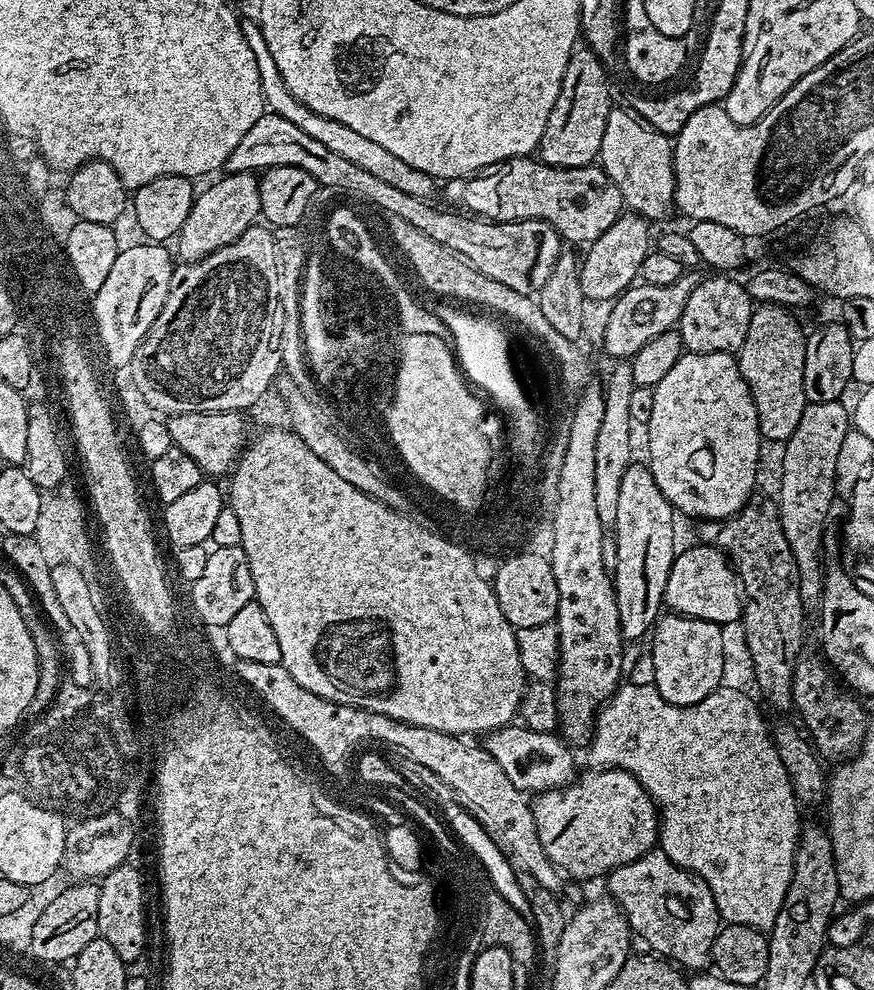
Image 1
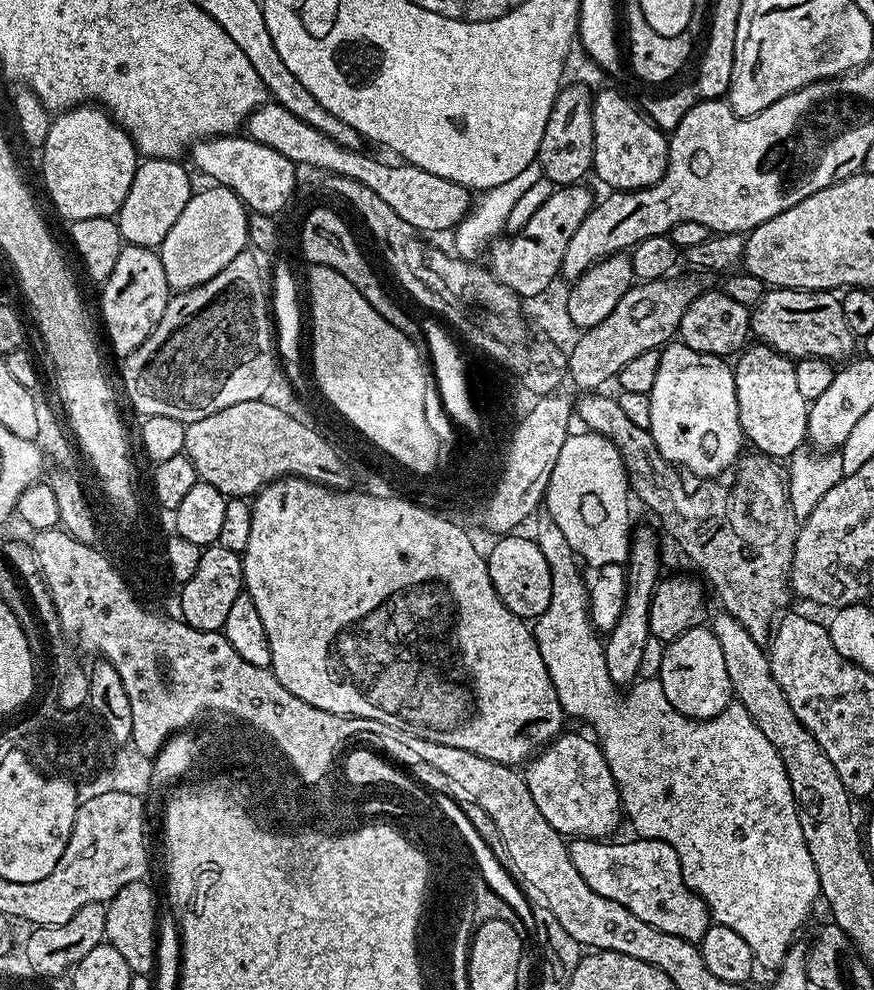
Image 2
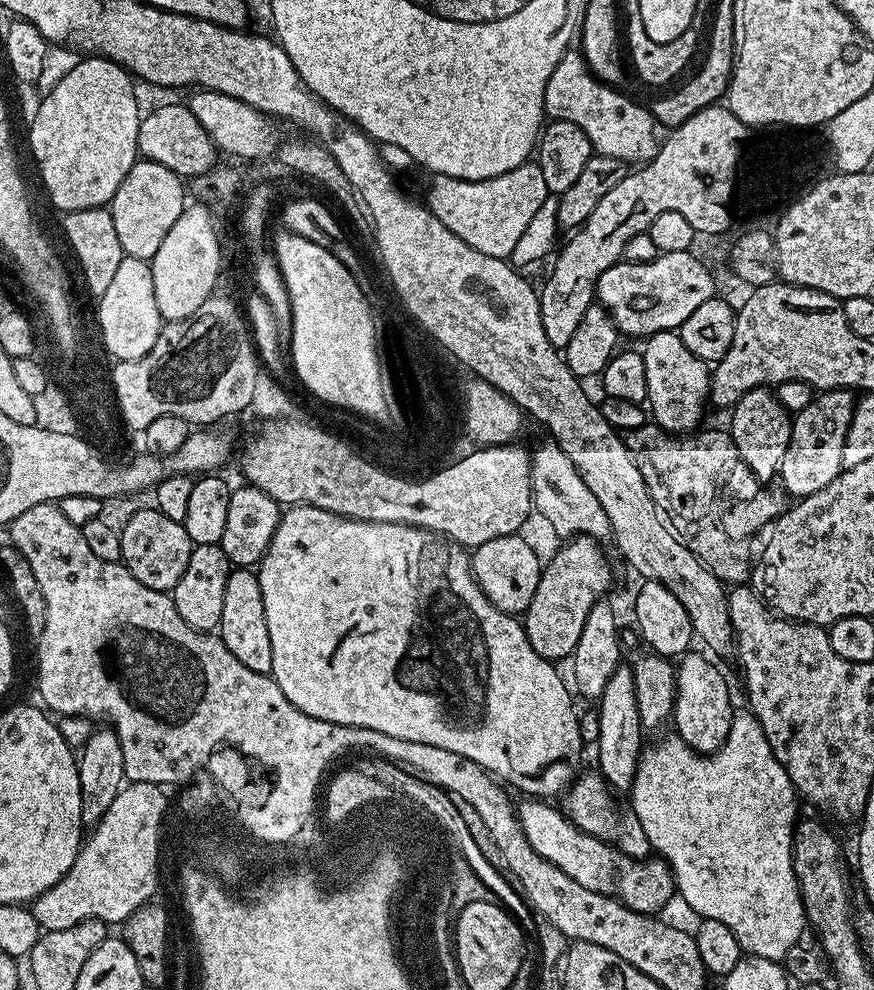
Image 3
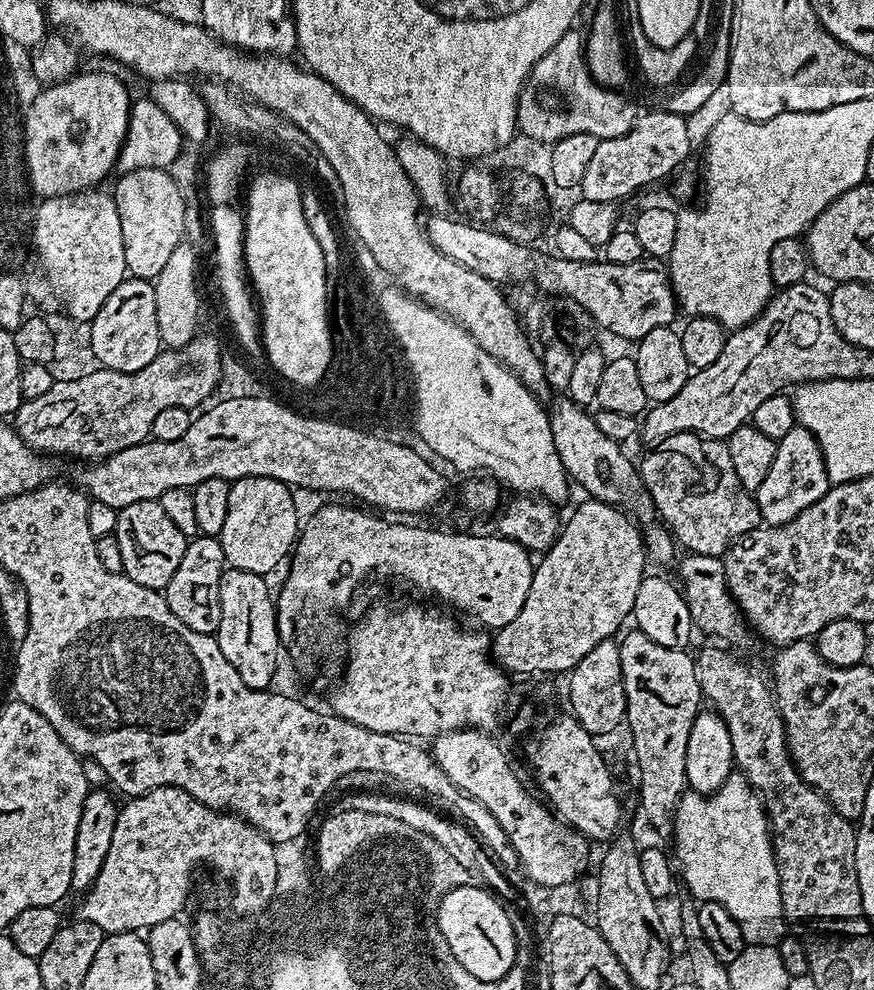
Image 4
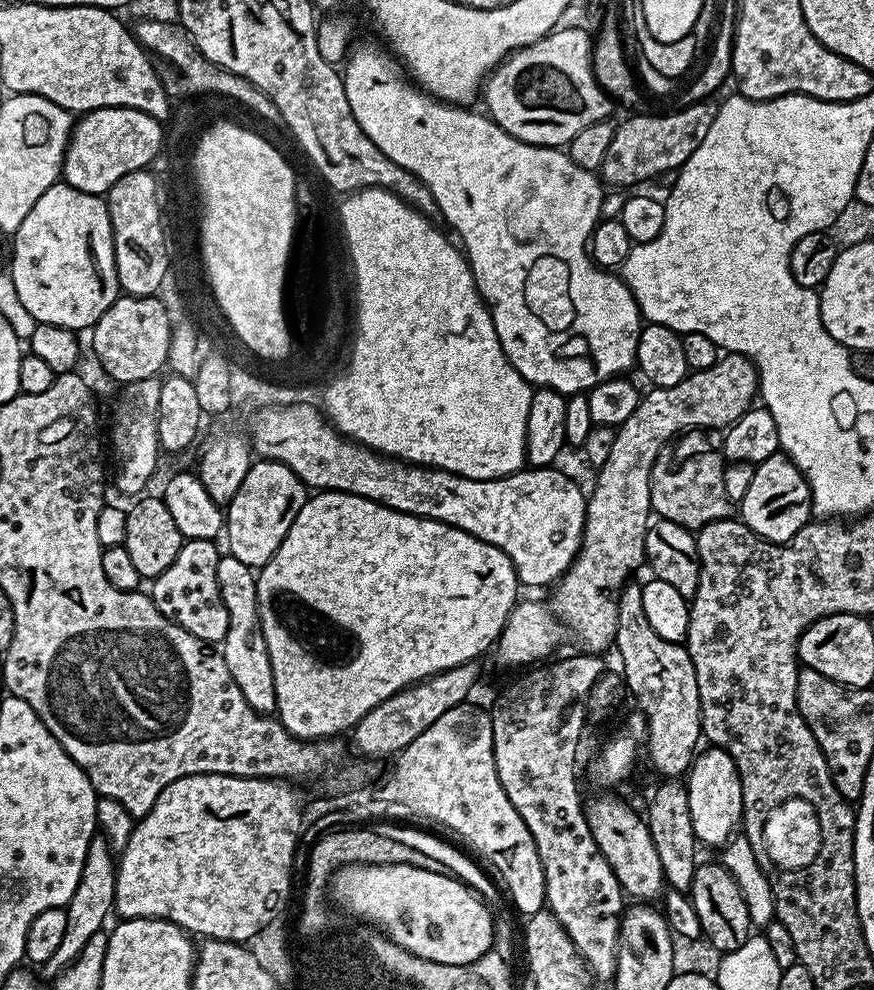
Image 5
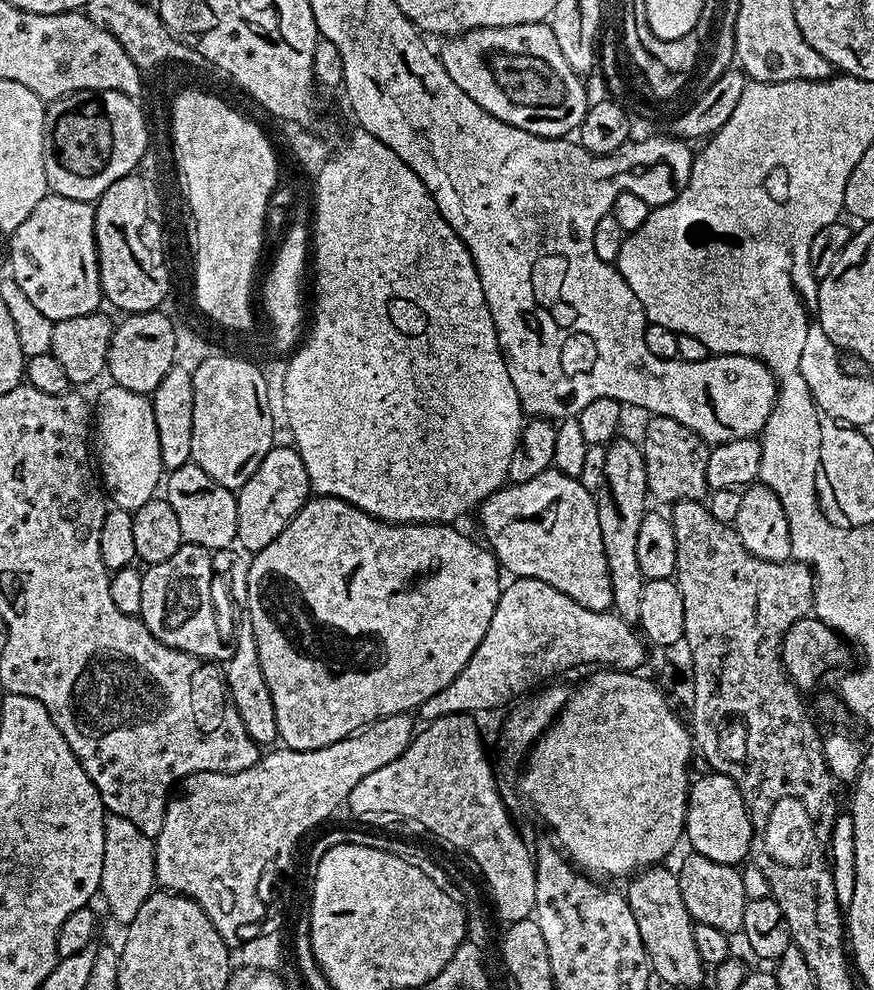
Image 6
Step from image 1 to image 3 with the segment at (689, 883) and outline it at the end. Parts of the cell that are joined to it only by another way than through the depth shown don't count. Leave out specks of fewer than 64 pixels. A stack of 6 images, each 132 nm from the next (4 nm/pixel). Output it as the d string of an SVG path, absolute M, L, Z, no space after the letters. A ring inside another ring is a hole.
M524 798L521 801L518 815L526 842L530 842L530 846L534 846L534 850L538 850L546 862L554 862L562 874L570 874L578 886L586 886L586 890L594 890L603 896L613 895L628 908L645 914L659 913L676 892L676 879L672 877L666 861L659 858L630 858L607 840L599 840L578 830L578 826L570 823L559 807L551 808L548 805L551 803L540 798Z

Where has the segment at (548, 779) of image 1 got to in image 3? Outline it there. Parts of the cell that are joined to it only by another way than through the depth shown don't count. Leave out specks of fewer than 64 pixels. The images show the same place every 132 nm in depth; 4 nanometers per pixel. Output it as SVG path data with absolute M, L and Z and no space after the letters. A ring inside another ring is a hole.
M596 770L591 772L581 771L576 779L572 781L570 787L563 793L562 811L564 817L578 830L590 834L599 840L607 840L609 844L625 852L630 858L635 860L645 859L652 852L650 838L646 838L646 830L642 830L642 822L638 822L635 816L628 814L624 816L620 813L620 808L616 805L617 797L607 781L603 779Z

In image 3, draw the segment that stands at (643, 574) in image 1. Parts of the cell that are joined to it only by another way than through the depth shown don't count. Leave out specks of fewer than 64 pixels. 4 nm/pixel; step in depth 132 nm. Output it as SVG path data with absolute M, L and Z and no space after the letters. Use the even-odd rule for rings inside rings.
M621 666L614 670L606 690L598 701L598 765L597 771L617 793L631 791L637 762L644 748L644 727L638 713L638 694L634 690L634 674L631 667Z

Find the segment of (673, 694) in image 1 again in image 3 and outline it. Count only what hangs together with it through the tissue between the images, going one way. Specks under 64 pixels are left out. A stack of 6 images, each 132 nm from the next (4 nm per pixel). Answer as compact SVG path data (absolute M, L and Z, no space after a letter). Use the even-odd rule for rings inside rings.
M692 650L679 657L678 663L675 665L676 705L672 707L671 723L676 724L675 735L680 736L682 742L686 742L686 746L690 746L695 752L707 754L718 751L722 742L726 742L726 734L730 734L734 707L732 708L732 696L728 693L728 684L724 681L723 674L711 664L713 661L707 655L704 656L699 656L696 650Z

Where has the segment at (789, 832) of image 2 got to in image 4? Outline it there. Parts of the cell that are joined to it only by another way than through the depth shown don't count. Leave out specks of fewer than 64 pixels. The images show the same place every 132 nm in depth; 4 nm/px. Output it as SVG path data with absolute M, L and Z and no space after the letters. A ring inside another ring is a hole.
M733 770L726 782L722 782L722 786L718 786L718 790L709 796L703 796L701 792L685 791L670 821L670 827L676 835L674 860L678 865L678 876L682 884L693 892L689 893L697 901L709 900L724 906L740 923L745 945L779 945L781 938L786 935L786 925L776 855L772 849L772 833L768 814L764 811L764 801L752 789L748 779L740 771Z

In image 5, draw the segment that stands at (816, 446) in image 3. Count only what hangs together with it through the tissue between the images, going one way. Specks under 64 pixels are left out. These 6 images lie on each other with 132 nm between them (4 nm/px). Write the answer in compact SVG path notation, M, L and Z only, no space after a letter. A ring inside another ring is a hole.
M779 451L755 465L754 479L750 481L750 487L746 490L746 498L738 502L739 519L744 521L747 528L754 530L754 534L758 534L763 540L768 540L772 544L785 544L790 542L790 538L794 538L794 534L798 534L798 530L802 530L804 524L809 523L812 515L812 491L806 478L798 470L798 466L794 466L789 456Z

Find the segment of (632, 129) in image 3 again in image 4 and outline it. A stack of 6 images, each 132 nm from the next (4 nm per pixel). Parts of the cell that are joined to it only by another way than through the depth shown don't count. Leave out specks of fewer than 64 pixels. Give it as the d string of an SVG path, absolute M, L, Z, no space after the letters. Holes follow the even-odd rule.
M570 30L532 67L516 107L519 131L553 145L570 134L594 134L599 140L618 138L634 126L638 109L619 91L603 88L588 72L586 36Z

